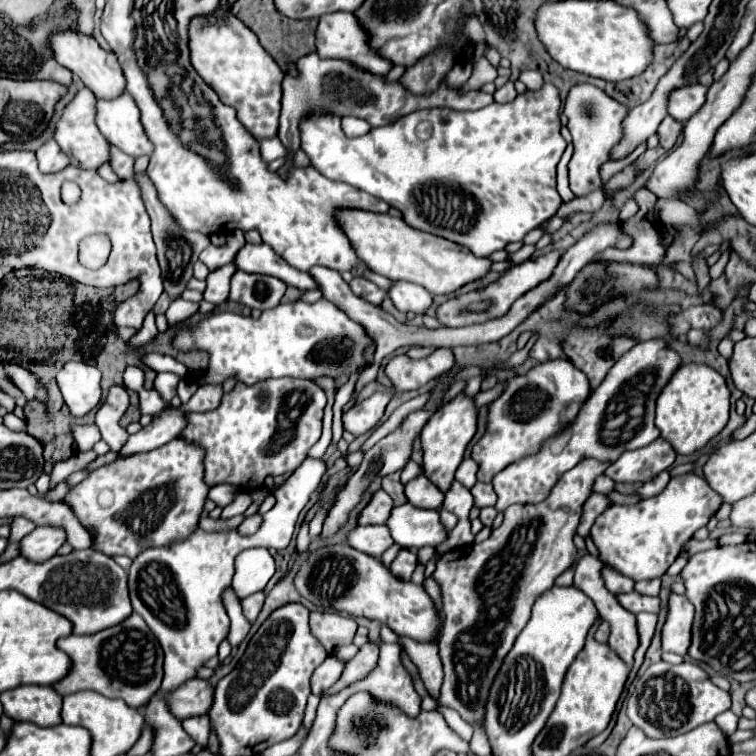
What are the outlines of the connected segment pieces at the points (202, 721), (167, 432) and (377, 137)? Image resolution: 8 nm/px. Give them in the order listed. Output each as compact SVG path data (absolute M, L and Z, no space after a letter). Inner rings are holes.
M207 715L189 717L189 719L181 721L181 723L183 723L183 729L185 729L185 731L187 731L199 745L207 747L207 725L209 725Z
M163 409L147 427L131 435L121 453L143 453L157 449L181 435L187 425L187 413L181 409Z
M543 83L537 91L525 91L515 97L515 101L499 105L491 103L479 111L453 111L453 109L425 109L415 111L413 115L401 117L393 125L385 125L379 129L371 129L371 133L349 139L341 131L341 123L337 115L331 113L311 113L307 115L301 125L301 149L309 155L313 167L325 177L349 183L361 191L367 191L391 207L403 211L403 219L407 225L445 237L459 245L465 245L473 255L487 257L493 251L503 249L511 241L523 241L523 237L551 219L559 203L559 193L555 189L557 177L557 163L567 147L567 141L561 137L561 121L559 121L561 97L559 89L551 83ZM435 185L435 191L427 191ZM437 187L459 187L467 193L475 205L477 213L463 229L455 229L453 221L441 219L439 205L437 205Z

